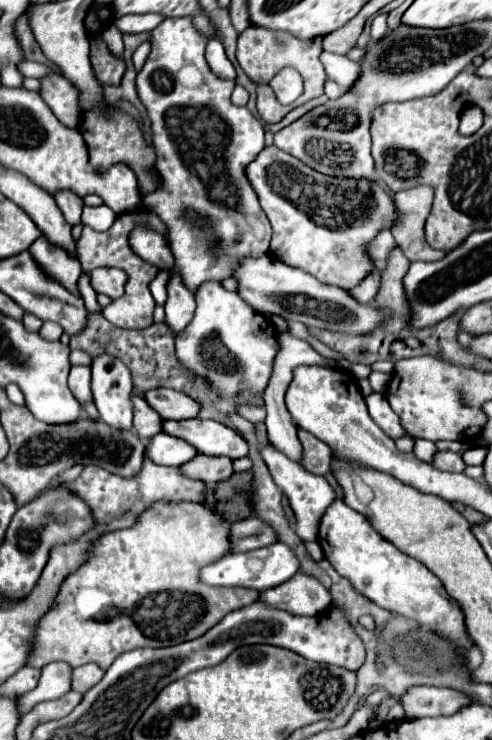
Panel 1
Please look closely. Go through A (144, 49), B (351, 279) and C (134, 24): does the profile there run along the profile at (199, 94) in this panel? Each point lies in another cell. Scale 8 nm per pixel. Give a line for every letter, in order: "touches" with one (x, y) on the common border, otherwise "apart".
A: touches (147, 56)
B: touches (258, 198)
C: touches (157, 25)

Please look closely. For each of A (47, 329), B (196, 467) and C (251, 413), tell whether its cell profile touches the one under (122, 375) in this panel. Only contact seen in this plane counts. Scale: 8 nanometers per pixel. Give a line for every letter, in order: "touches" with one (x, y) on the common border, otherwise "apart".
A: apart
B: apart
C: apart

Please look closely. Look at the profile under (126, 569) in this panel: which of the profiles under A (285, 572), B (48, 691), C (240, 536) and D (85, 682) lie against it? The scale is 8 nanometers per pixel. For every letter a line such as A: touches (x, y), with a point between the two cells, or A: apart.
A: touches (223, 585)
B: touches (58, 661)
C: touches (229, 538)
D: touches (91, 662)

